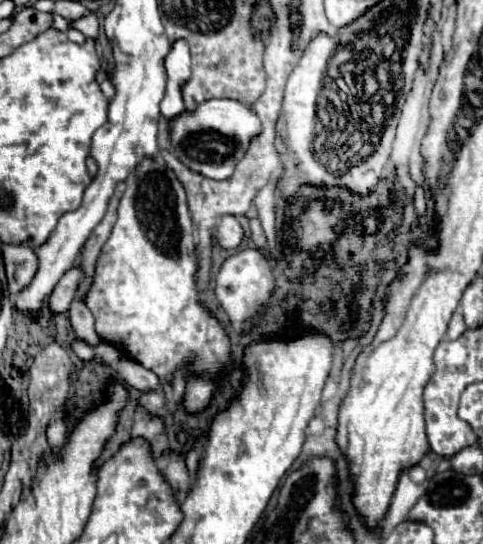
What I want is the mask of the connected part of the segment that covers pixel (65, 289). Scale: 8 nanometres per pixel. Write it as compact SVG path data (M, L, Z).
M79 267L69 269L69 271L59 279L59 283L55 285L53 293L49 295L49 311L51 311L53 315L65 313L65 311L69 309L79 279L81 279L81 269L79 269Z

